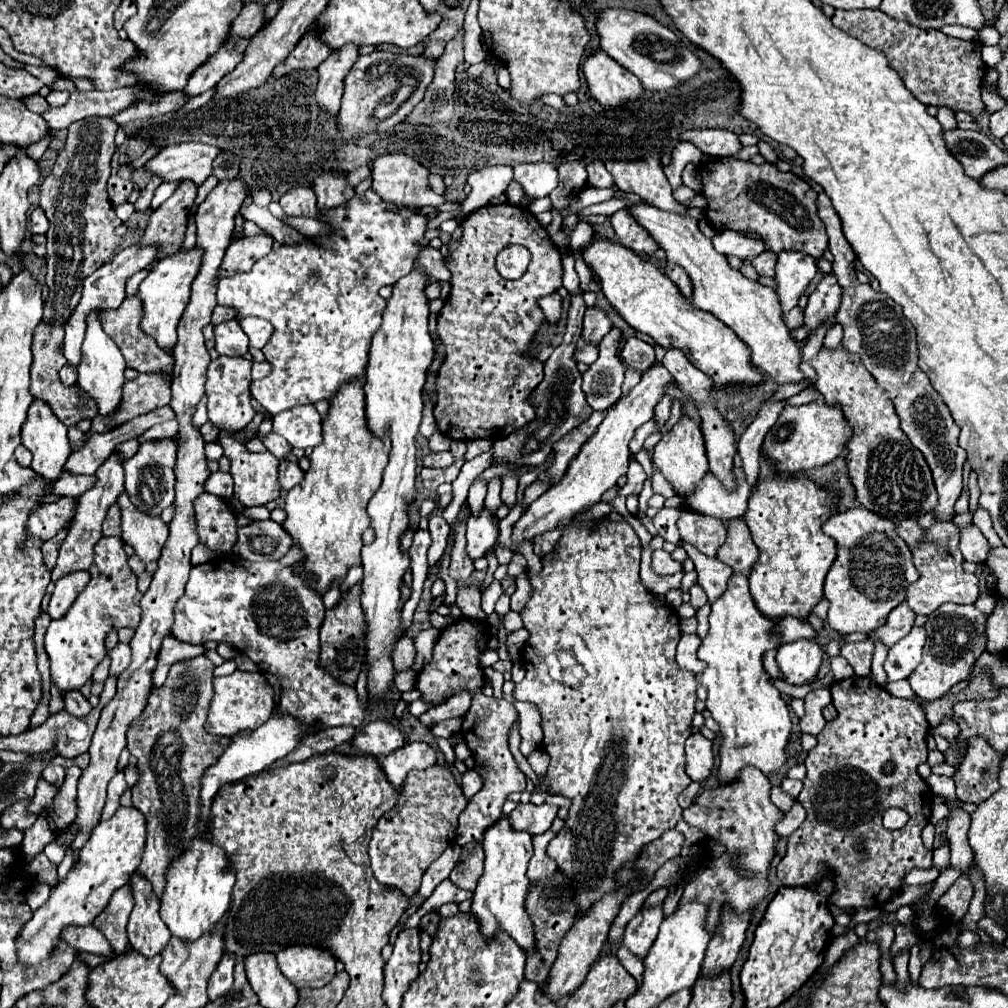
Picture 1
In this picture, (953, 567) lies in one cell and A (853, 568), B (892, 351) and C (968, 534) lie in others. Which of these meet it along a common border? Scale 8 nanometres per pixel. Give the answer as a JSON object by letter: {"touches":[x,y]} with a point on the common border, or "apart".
{"A":{"touches":[916,571]},"B":{"touches":[943,521]},"C":{"touches":[958,544]}}

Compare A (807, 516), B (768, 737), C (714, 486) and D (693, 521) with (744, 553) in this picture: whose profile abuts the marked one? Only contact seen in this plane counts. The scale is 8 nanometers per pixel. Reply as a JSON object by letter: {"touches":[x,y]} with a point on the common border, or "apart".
{"A":{"touches":[753,542]},"B":{"touches":[741,573]},"C":{"touches":[731,517]},"D":{"touches":[725,537]}}

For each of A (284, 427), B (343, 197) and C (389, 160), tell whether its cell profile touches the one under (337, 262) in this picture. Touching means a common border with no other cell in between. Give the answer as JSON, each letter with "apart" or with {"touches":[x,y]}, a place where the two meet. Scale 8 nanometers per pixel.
{"A":{"touches":[292,408]},"B":{"touches":[338,206]},"C":{"touches":[391,204]}}

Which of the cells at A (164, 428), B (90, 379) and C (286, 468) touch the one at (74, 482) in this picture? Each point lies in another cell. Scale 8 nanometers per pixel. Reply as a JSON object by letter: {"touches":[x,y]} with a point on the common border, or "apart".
{"A":"apart","B":"apart","C":"apart"}

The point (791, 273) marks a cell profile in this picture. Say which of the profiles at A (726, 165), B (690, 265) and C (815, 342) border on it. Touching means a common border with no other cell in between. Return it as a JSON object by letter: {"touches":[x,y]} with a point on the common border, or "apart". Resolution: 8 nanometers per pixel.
{"A":{"touches":[796,251]},"B":{"touches":[778,301]},"C":"apart"}

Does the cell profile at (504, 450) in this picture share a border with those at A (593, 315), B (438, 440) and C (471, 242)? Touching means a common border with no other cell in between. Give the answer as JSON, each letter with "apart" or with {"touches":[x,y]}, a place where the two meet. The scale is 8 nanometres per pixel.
{"A":{"touches":[582,322]},"B":"apart","C":{"touches":[527,404]}}

